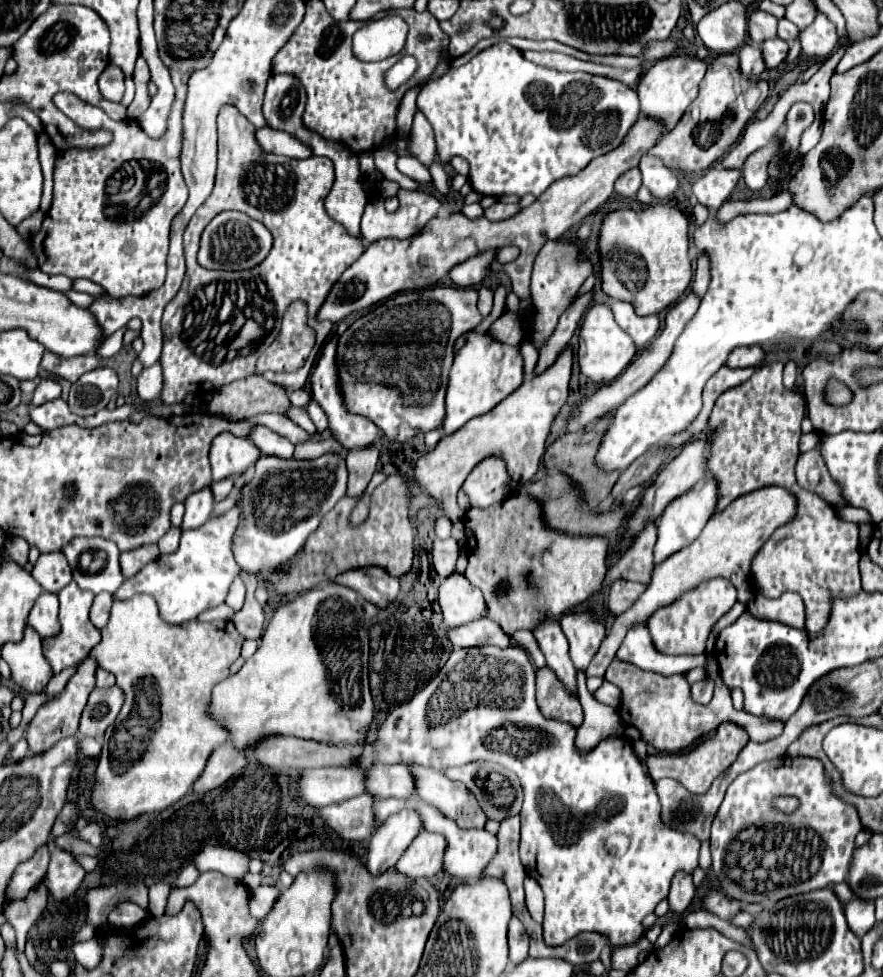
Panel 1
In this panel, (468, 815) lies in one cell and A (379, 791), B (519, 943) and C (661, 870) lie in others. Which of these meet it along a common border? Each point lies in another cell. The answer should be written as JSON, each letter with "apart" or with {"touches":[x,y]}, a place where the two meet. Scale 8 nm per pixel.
{"A":{"touches":[415,779]},"B":"apart","C":{"touches":[427,767]}}

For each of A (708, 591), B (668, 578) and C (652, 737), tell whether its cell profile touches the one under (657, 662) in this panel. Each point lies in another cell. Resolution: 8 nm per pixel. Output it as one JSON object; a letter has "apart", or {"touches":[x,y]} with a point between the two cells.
{"A":{"touches":[666,654]},"B":{"touches":[626,633]},"C":{"touches":[641,668]}}

